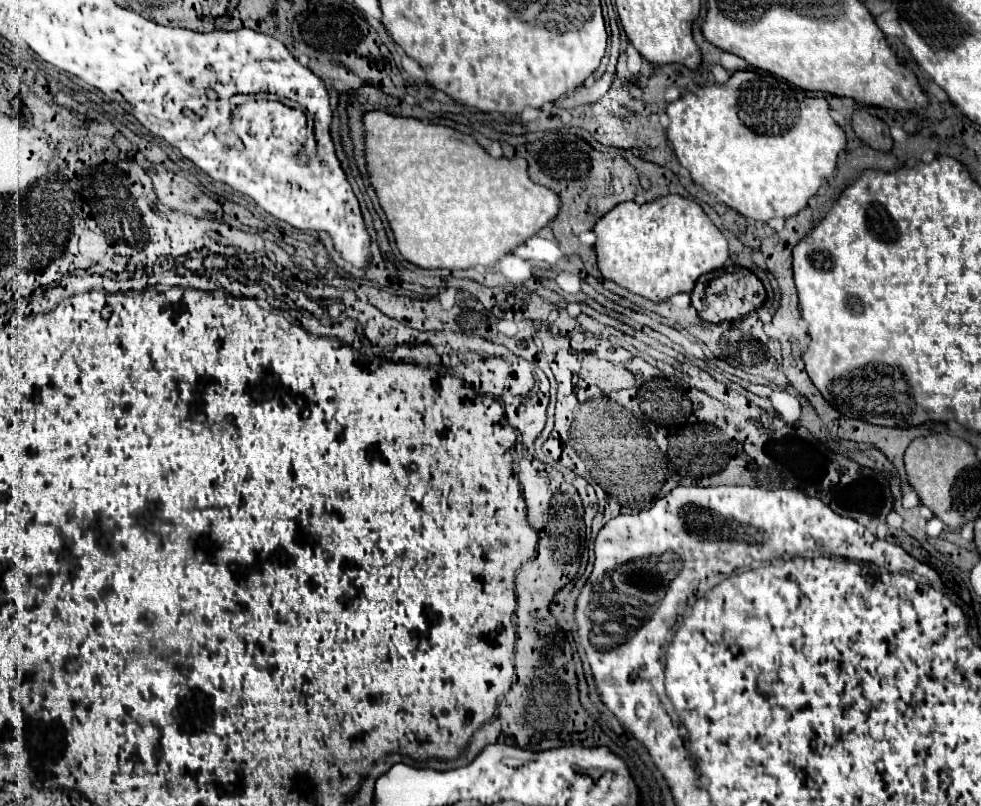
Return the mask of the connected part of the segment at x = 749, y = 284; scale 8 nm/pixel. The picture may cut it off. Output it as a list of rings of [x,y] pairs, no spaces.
[[[730,266],[730,268],[720,268],[714,272],[708,272],[698,278],[696,288],[692,290],[692,306],[698,310],[698,316],[708,320],[708,322],[732,322],[748,312],[760,308],[766,300],[766,290],[756,274],[742,266]]]

